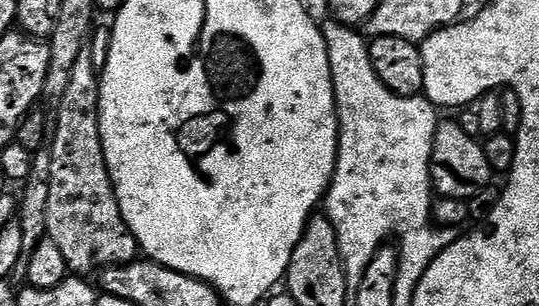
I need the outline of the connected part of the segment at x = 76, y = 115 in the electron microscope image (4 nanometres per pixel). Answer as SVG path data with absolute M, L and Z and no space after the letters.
M87 46L83 54L79 54L79 62L75 62L63 102L55 109L55 131L48 149L53 161L51 198L47 202L47 236L59 245L59 251L63 258L67 258L67 266L73 274L96 273L117 264L132 264L139 256L137 239L119 210L105 161L99 130L100 85L95 52Z

